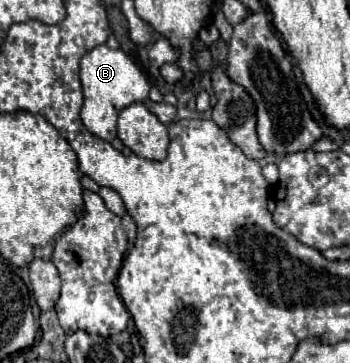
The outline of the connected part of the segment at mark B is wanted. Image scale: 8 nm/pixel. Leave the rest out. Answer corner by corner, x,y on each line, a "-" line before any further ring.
106,44
96,46
88,54
84,54
84,58
80,60
80,82
84,90
84,104
82,104
80,118
94,136
100,136
106,142
112,142
116,138
116,118
120,110
132,102
146,102
162,124
170,124
176,116
174,106
166,102
160,104
150,102
150,83
135,59
132,57
130,60
122,50
112,50

